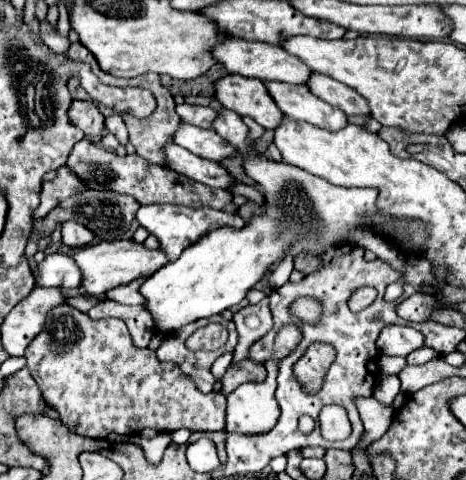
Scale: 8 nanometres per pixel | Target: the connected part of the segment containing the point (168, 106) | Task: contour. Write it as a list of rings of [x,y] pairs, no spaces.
[[[74,42],[74,44],[70,46],[68,58],[70,58],[70,60],[76,60],[76,62],[86,62],[86,64],[90,64],[92,72],[94,72],[104,84],[114,84],[114,86],[138,86],[138,88],[146,88],[146,90],[152,90],[152,92],[154,92],[154,98],[156,98],[156,104],[158,104],[158,106],[156,106],[156,110],[154,110],[150,116],[146,116],[146,118],[134,118],[134,116],[126,114],[123,115],[123,117],[126,128],[128,128],[128,132],[130,132],[130,144],[136,148],[136,154],[142,156],[142,158],[146,158],[146,160],[152,162],[152,164],[154,164],[154,162],[156,162],[156,164],[162,164],[162,144],[166,144],[166,142],[172,140],[174,128],[178,128],[180,116],[178,116],[176,110],[174,110],[176,104],[174,104],[172,94],[160,84],[158,74],[142,74],[142,76],[136,76],[136,78],[130,78],[130,80],[114,78],[114,76],[110,76],[110,74],[106,74],[106,72],[100,70],[100,66],[98,66],[98,62],[94,60],[94,56],[92,56],[80,42]]]

